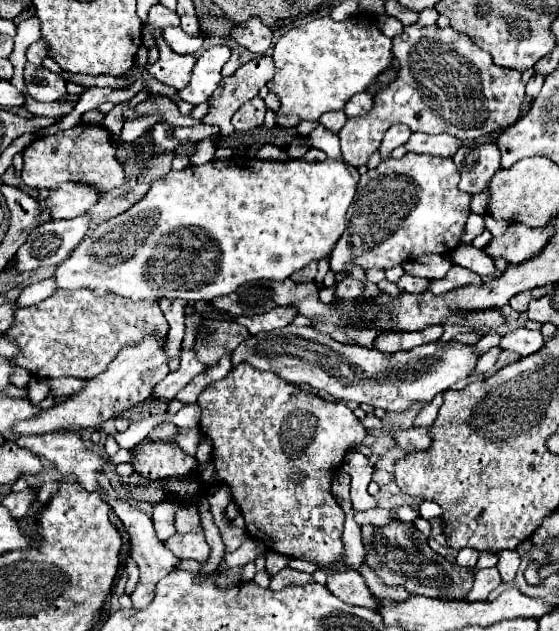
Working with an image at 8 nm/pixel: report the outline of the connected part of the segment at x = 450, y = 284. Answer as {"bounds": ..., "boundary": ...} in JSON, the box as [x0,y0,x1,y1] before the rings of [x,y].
{"bounds":[426,265,482,295],"boundary":[[[452,265],[452,269],[446,273],[446,277],[442,279],[434,279],[426,291],[434,293],[434,295],[442,295],[442,293],[448,293],[448,291],[454,291],[454,289],[460,289],[464,285],[482,285],[482,277],[472,273],[470,269],[466,267],[460,267],[460,265]]]}

